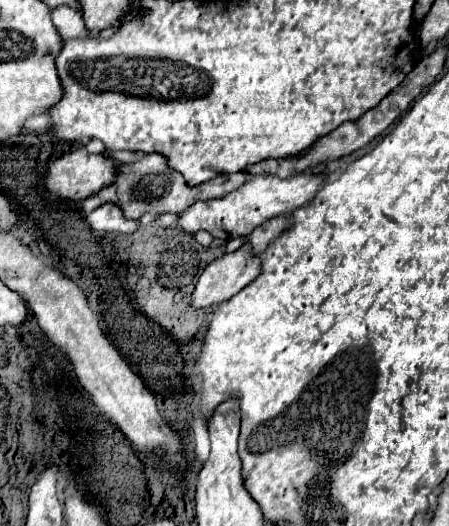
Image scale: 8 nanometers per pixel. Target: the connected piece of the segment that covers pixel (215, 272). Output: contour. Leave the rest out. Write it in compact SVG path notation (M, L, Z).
M248 246L236 250L234 254L226 254L214 262L210 262L204 272L200 274L198 282L196 282L196 288L192 292L192 308L208 308L208 306L214 306L214 304L220 304L228 298L232 298L234 294L238 294L246 284L250 284L256 276L260 274L260 258L258 256L252 256L248 252Z

